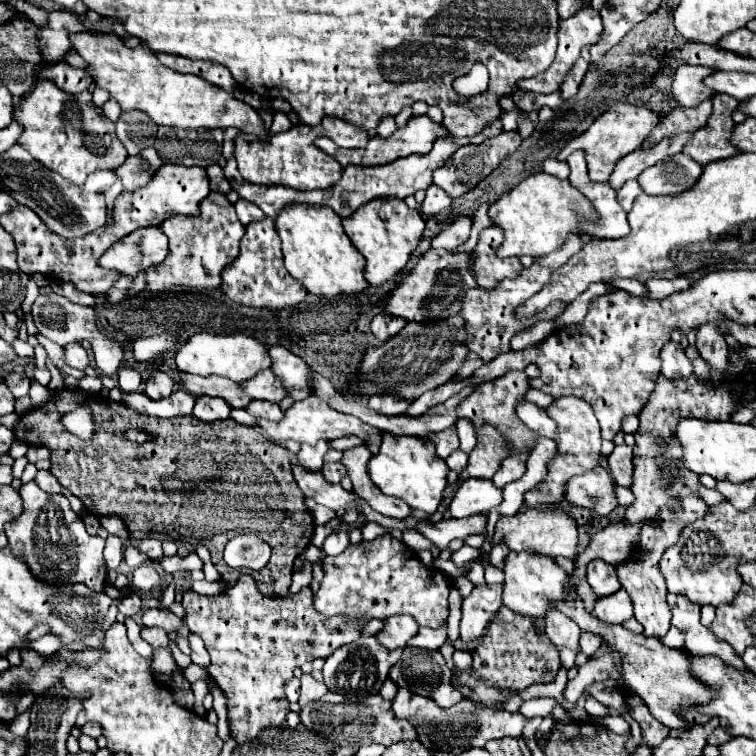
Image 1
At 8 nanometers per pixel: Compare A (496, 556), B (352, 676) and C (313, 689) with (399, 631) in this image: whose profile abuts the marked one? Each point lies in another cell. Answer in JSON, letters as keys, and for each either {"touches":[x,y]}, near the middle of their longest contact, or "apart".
{"A":"apart","B":{"touches":[385,646]},"C":"apart"}

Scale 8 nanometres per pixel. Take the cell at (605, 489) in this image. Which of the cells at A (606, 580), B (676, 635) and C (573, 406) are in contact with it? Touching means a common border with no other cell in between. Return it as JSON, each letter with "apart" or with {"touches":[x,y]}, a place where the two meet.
{"A":"apart","B":"apart","C":{"touches":[575,476]}}

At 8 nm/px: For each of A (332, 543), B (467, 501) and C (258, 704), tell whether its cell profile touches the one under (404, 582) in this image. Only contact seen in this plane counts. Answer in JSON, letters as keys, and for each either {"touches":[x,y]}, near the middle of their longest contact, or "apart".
{"A":{"touches":[337,554]},"B":"apart","C":{"touches":[333,616]}}

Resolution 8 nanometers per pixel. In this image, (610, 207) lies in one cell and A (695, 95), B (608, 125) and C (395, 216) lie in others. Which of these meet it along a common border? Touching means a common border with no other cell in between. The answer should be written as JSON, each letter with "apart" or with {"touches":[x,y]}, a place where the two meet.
{"A":"apart","B":{"touches":[586,165]},"C":"apart"}

